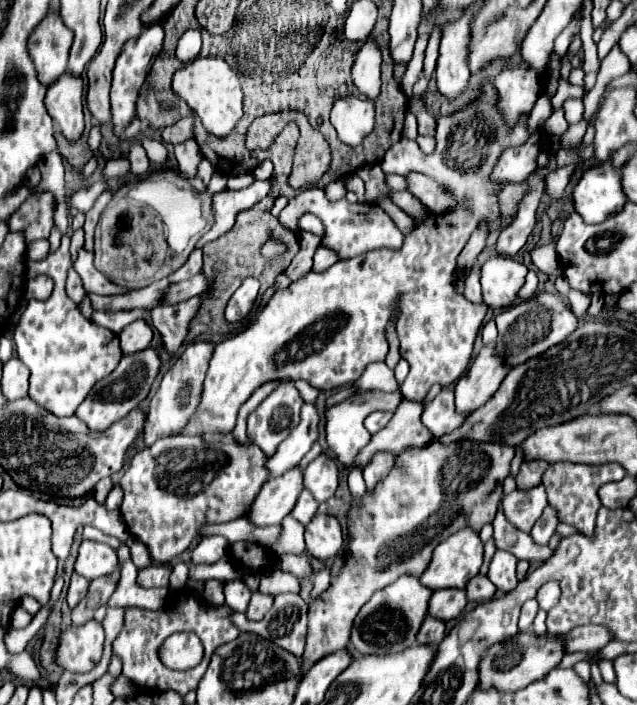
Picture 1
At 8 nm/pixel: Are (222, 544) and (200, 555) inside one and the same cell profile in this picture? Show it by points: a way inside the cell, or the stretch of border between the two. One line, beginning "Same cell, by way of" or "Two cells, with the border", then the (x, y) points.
Same cell, by way of (211, 546)

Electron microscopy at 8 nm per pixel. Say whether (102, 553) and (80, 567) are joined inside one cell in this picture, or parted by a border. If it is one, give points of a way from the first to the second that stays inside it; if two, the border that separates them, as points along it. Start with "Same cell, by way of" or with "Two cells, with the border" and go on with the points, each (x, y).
Same cell, by way of (91, 560)

